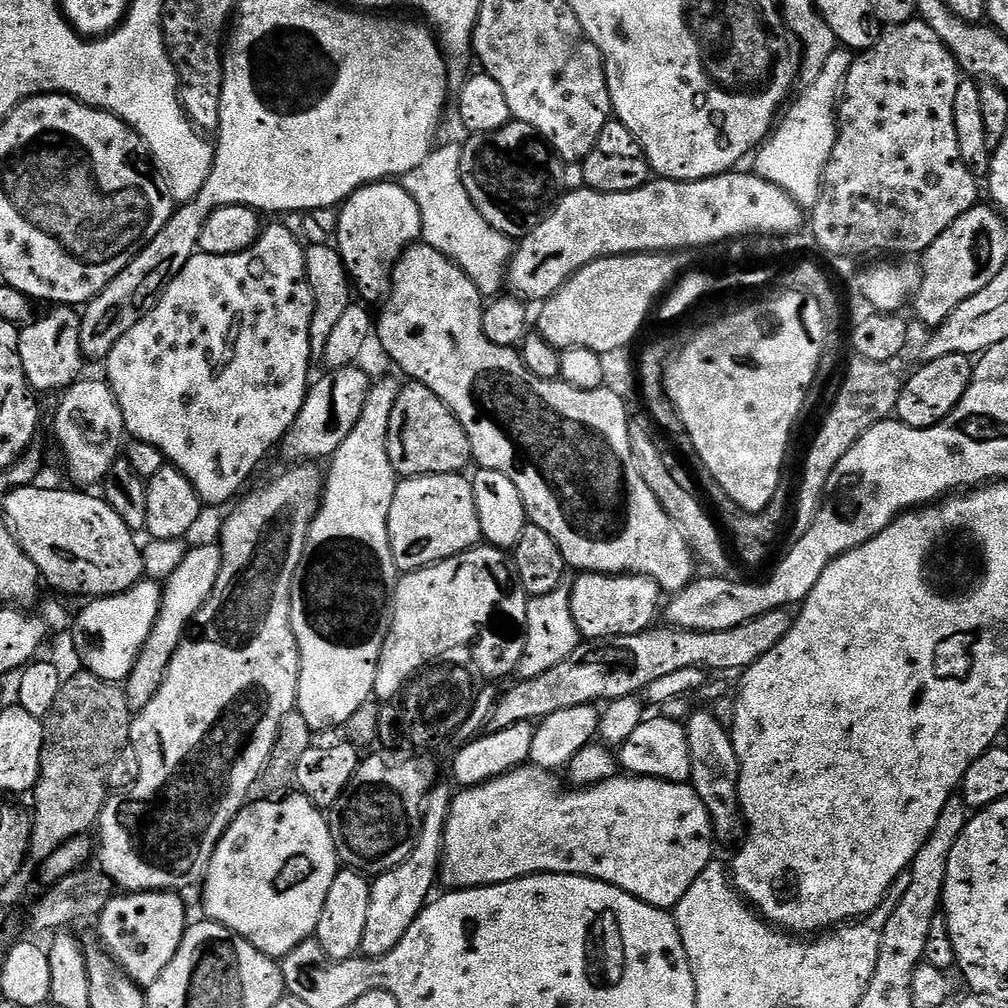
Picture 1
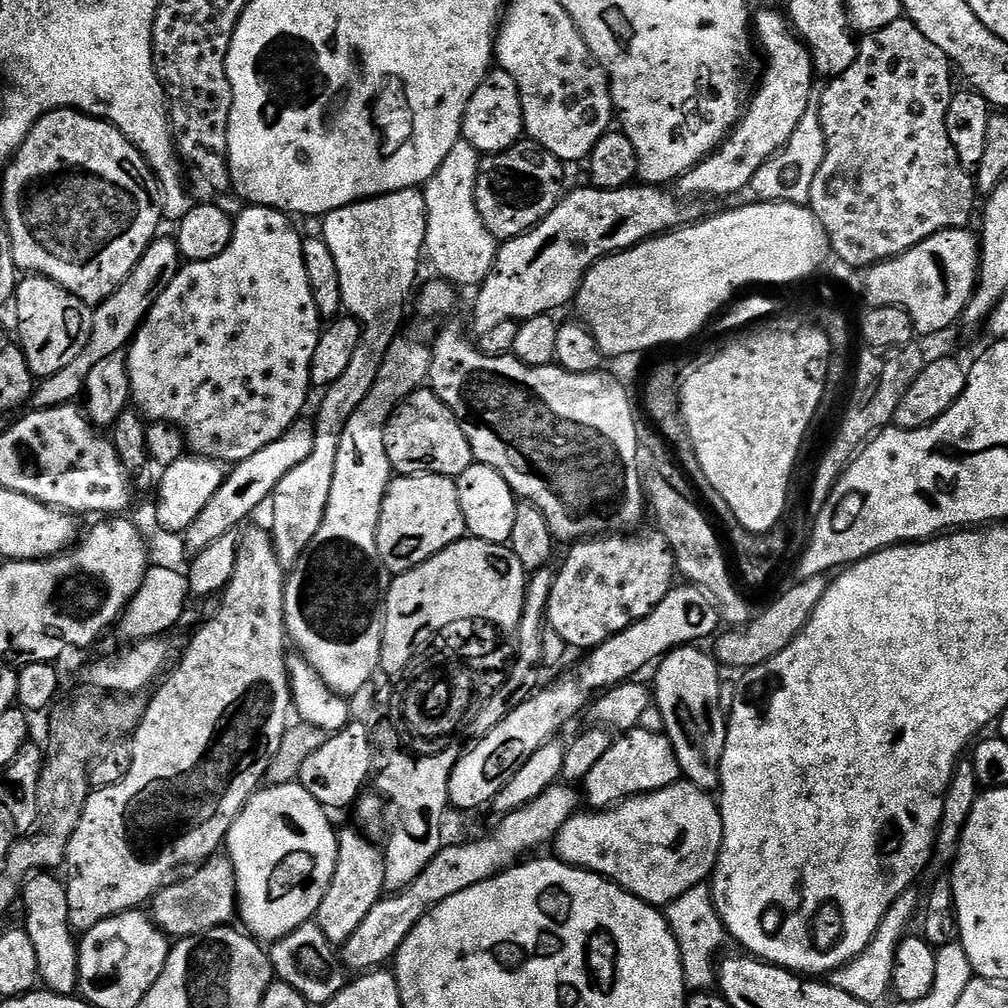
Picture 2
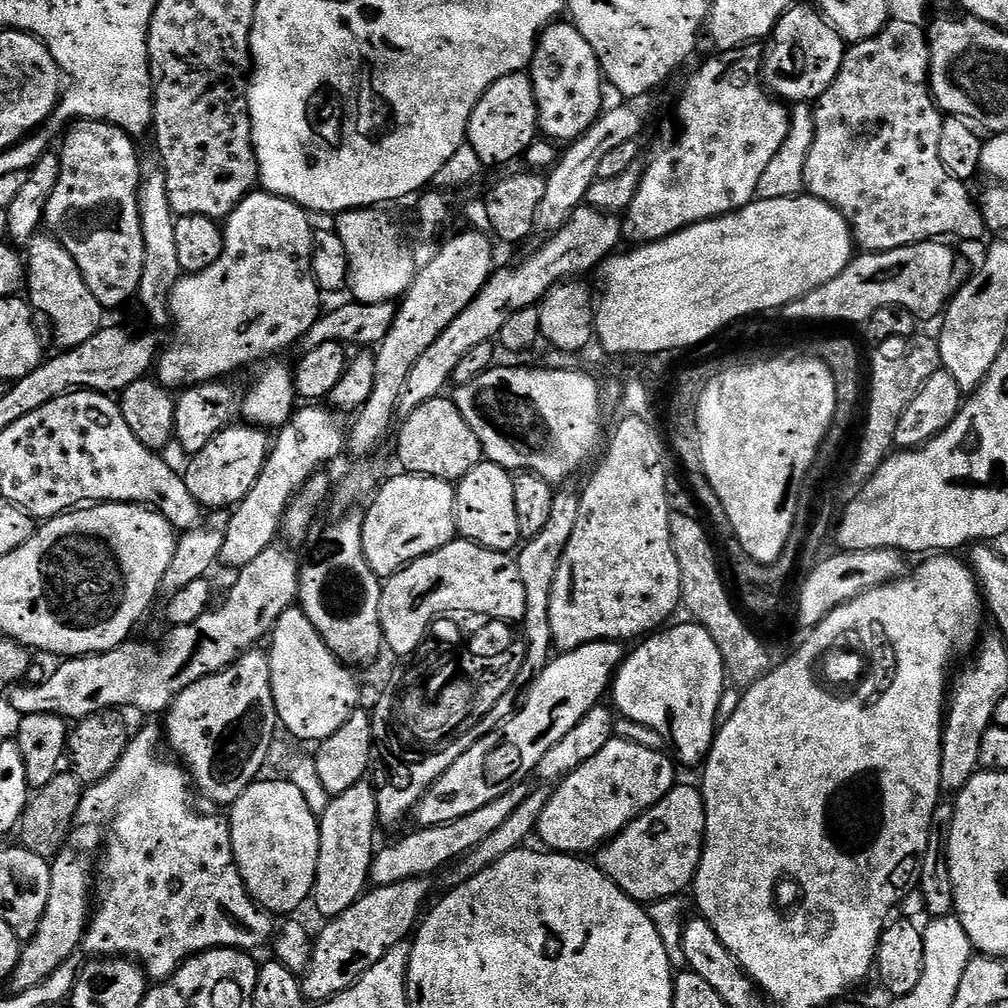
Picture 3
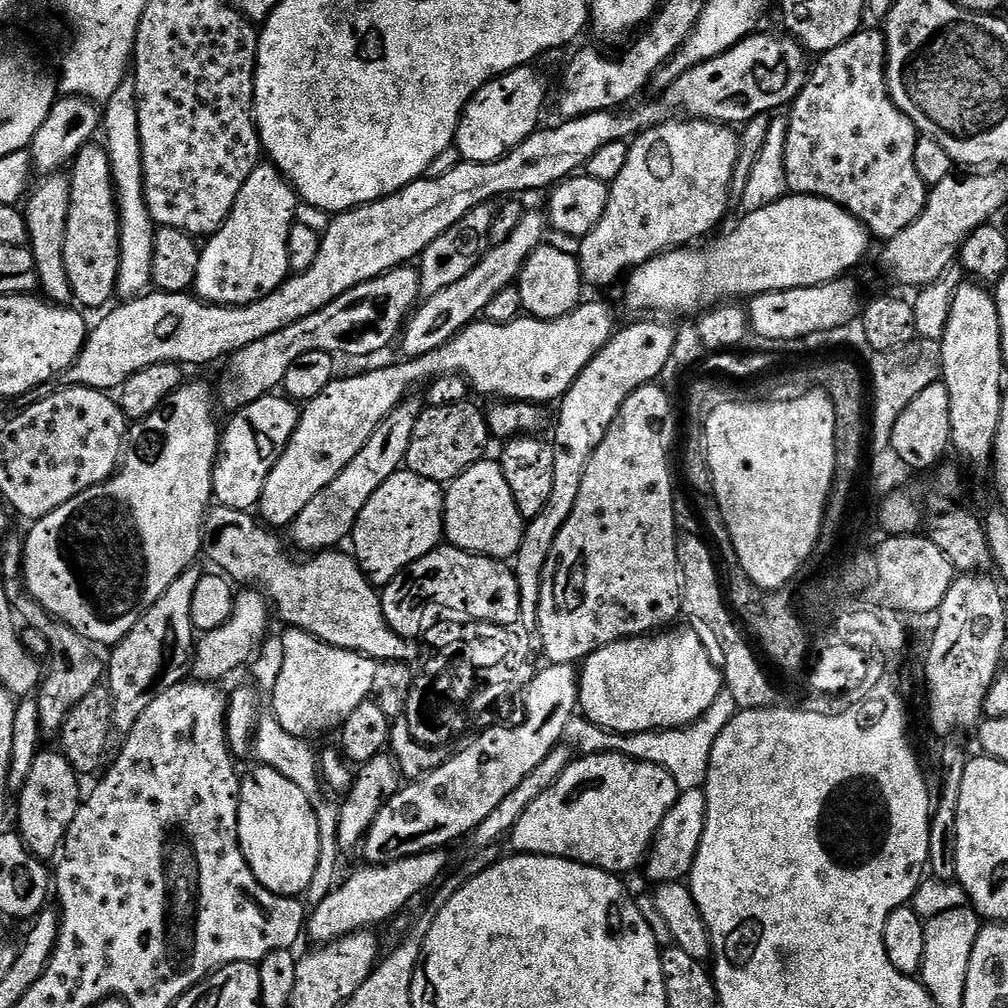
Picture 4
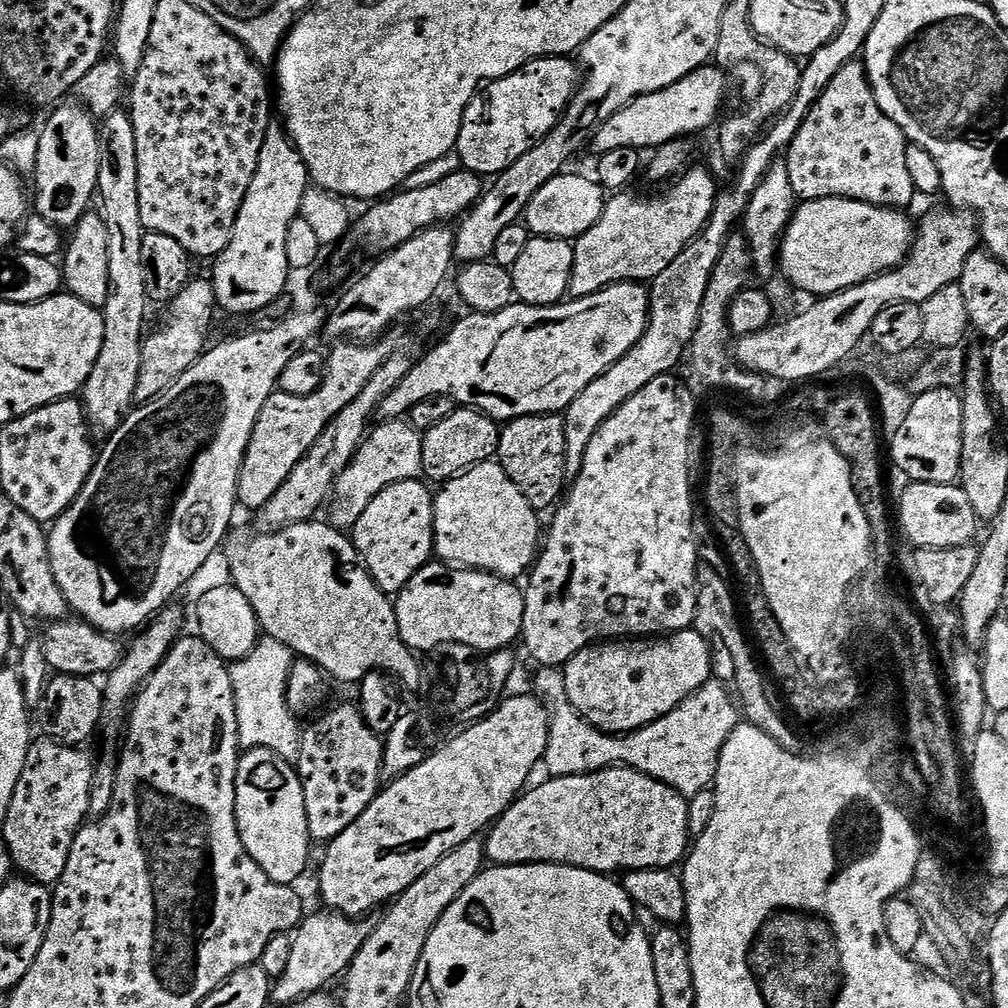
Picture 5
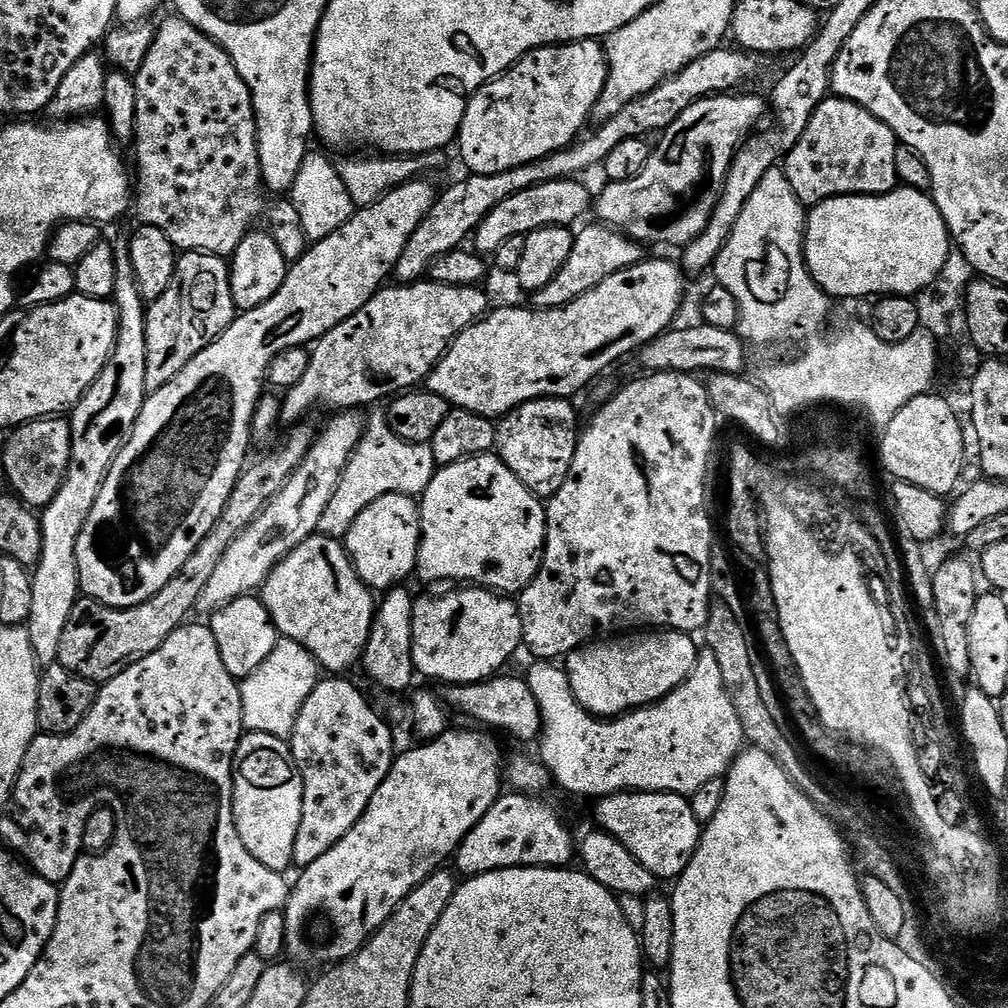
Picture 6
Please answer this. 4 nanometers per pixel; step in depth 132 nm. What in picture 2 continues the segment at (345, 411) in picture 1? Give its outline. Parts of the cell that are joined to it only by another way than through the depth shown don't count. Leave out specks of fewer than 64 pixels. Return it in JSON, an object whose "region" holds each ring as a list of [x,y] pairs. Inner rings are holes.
{"region":[[[301,418],[288,427],[286,434],[282,434],[282,438],[258,450],[258,454],[250,454],[250,458],[246,458],[242,463],[231,465],[222,486],[218,486],[217,492],[214,493],[214,498],[206,502],[202,514],[198,514],[198,518],[194,518],[194,522],[190,522],[190,526],[182,534],[187,551],[192,554],[201,552],[206,550],[206,546],[210,546],[210,542],[218,542],[222,534],[237,531],[241,527],[239,524],[251,512],[258,511],[263,500],[265,503],[271,497],[278,482],[282,482],[282,478],[286,478],[286,474],[290,474],[294,466],[310,458],[314,450],[315,438],[315,423],[311,419]]]}

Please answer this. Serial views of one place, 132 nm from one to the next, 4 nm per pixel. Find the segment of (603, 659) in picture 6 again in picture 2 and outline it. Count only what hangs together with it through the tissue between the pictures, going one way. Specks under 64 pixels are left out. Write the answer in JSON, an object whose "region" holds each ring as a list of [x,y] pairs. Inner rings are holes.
{"region":[[[700,646],[674,648],[663,660],[659,661],[654,684],[654,707],[662,714],[664,735],[670,738],[674,754],[678,758],[683,779],[689,784],[705,790],[716,790],[720,787],[720,763],[726,750],[728,721],[726,708],[720,705],[720,672],[722,668],[711,655],[703,652]]]}

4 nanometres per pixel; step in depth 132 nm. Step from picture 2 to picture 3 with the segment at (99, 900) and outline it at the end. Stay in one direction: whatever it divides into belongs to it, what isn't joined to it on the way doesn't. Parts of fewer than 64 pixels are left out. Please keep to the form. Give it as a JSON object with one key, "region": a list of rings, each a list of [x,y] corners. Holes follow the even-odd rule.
{"region":[[[253,650],[244,653],[243,656],[237,658],[234,663],[225,668],[223,672],[214,673],[212,676],[204,677],[193,685],[187,686],[186,690],[182,690],[178,694],[175,701],[173,701],[170,708],[166,712],[168,718],[168,728],[166,724],[166,740],[172,743],[172,748],[177,752],[175,755],[182,761],[183,767],[186,769],[191,783],[195,785],[200,792],[208,800],[213,800],[216,804],[225,804],[231,806],[236,803],[236,799],[240,797],[250,785],[256,783],[260,772],[264,768],[264,763],[268,760],[268,755],[272,752],[272,743],[276,740],[276,728],[278,729],[278,719],[275,708],[274,690],[271,684],[271,662],[269,660],[269,653],[262,650]],[[66,846],[51,861],[50,902],[46,902],[46,914],[32,939],[20,949],[20,962],[12,971],[10,983],[13,993],[25,992],[38,986],[58,966],[69,963],[72,955],[81,951],[84,935],[90,923],[88,903],[94,900],[94,864],[88,861],[84,852],[75,852],[72,846]]]}

